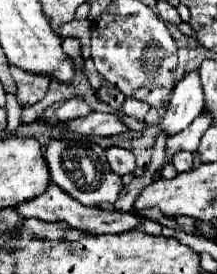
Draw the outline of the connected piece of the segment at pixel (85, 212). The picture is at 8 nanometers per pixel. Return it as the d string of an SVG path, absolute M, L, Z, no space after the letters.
M54 183L48 185L48 191L40 195L40 199L32 199L32 203L24 203L24 207L16 207L16 211L22 217L34 217L40 221L50 221L50 223L64 221L74 229L82 229L90 233L124 233L138 229L138 225L142 223L142 219L136 213L116 213L116 211L108 213L98 207L84 207L82 203L76 203L76 199L72 199L70 195L64 195L64 191L60 191Z

